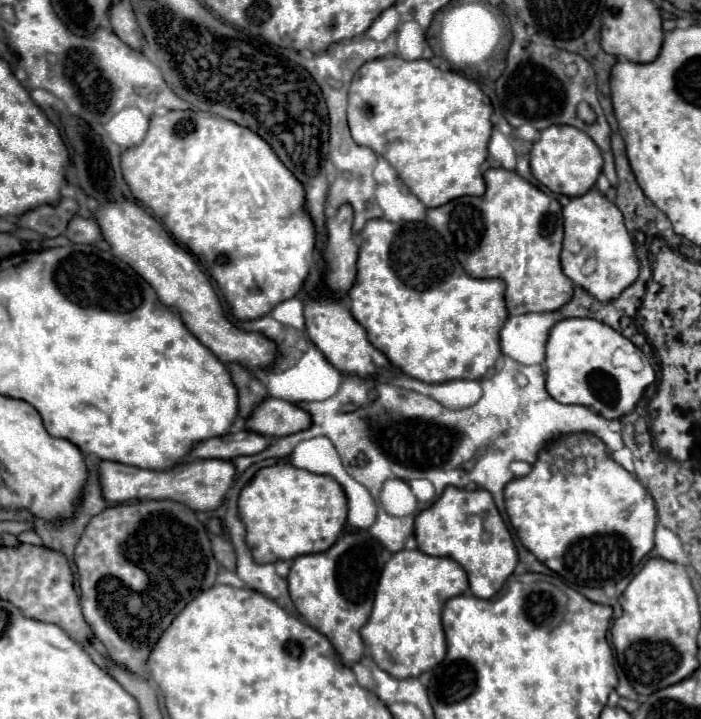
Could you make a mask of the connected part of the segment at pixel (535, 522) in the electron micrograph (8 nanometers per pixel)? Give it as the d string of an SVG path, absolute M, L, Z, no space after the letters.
M590 432L564 434L538 452L530 474L514 478L504 490L506 510L518 538L542 564L576 586L606 588L628 576L654 548L656 506L640 480L612 460L604 442Z

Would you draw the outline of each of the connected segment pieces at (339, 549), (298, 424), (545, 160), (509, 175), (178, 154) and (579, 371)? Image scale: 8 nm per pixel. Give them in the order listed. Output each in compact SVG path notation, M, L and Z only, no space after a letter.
M346 532L330 550L292 560L286 580L294 606L314 630L332 642L346 666L356 664L364 656L360 628L368 620L382 566L390 556L392 554L382 548L376 538L364 538L360 532Z
M266 398L252 410L244 426L250 432L276 438L280 434L304 430L304 426L308 426L308 414L304 414L304 410L300 410L294 402Z
M550 126L540 132L540 138L530 150L530 168L534 178L548 190L566 196L580 196L594 186L602 170L602 154L586 132L574 126Z
M488 168L484 172L486 194L484 196L462 196L444 206L428 208L426 222L446 240L450 250L456 254L462 268L474 278L502 278L506 282L506 308L510 314L528 312L554 312L574 296L572 280L562 272L560 250L562 250L562 208L560 204L532 186L516 172L504 168Z
M170 110L158 116L150 118L150 130L144 138L144 142L140 146L134 146L126 152L122 152L122 174L126 184L130 186L134 198L138 202L142 202L144 206L148 206L168 228L168 232L180 242L184 244L204 266L204 270L216 280L220 292L224 294L230 312L236 320L256 320L262 318L266 314L270 314L274 310L274 306L278 306L280 302L294 298L296 292L304 286L310 268L314 264L314 248L316 248L316 226L312 216L306 210L306 190L302 186L302 182L280 162L280 158L276 158L274 150L270 148L268 142L264 142L264 138L260 138L258 134L252 134L252 130L238 126L232 120L224 120L218 118L214 114L200 114L194 110Z
M564 318L552 326L546 342L546 390L562 404L582 404L604 414L604 418L620 418L634 410L642 392L654 382L654 370L644 360L640 372L612 366L616 348L640 352L628 338L594 318Z

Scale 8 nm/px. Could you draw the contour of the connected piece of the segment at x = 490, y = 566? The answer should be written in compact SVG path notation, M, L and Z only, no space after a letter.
M448 486L442 496L416 516L414 536L418 548L430 556L446 556L466 570L470 590L478 598L498 594L518 564L518 552L488 490L464 490Z

